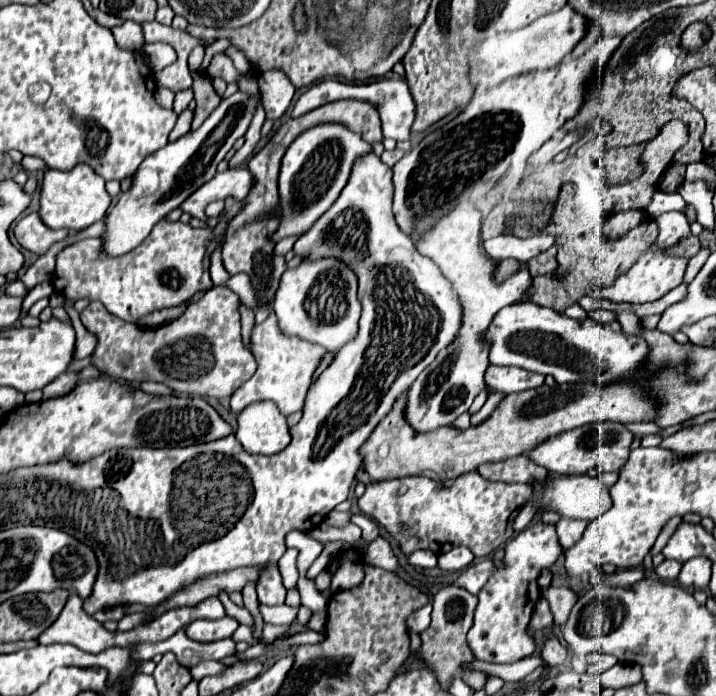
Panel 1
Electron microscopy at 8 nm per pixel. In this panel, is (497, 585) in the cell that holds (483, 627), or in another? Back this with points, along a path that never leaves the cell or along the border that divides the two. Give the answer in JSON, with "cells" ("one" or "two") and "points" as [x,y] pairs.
{"cells":"one","points":[[491,603]]}

